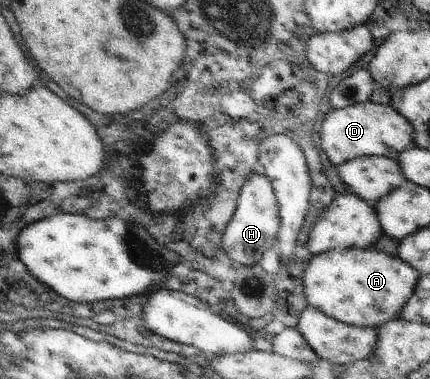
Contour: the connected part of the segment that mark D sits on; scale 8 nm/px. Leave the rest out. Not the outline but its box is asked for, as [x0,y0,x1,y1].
[322,100,414,168]

